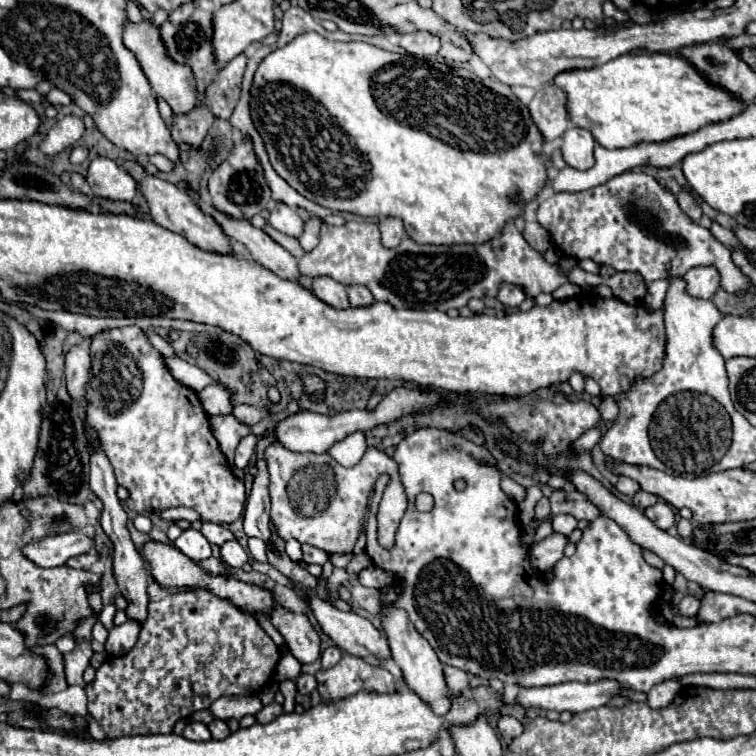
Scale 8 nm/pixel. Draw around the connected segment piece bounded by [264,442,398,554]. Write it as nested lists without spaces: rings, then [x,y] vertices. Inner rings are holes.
[[[272,442],[266,448],[266,464],[268,464],[268,472],[270,472],[270,500],[272,500],[272,508],[270,508],[270,518],[278,530],[278,534],[284,540],[296,538],[298,542],[306,542],[312,544],[328,554],[342,554],[342,552],[352,552],[358,536],[364,530],[364,514],[366,514],[366,506],[368,506],[368,498],[370,492],[374,490],[374,482],[380,474],[390,474],[398,478],[398,466],[396,462],[386,456],[384,452],[376,450],[376,448],[368,448],[366,454],[362,456],[362,460],[352,466],[352,468],[344,468],[340,466],[330,454],[296,454],[290,452],[288,448],[284,448],[278,442]],[[308,468],[308,478],[304,478],[304,482],[298,484],[298,478],[294,482],[294,502],[290,500],[288,494],[288,484],[294,476],[300,476],[300,472]],[[326,472],[332,472],[334,476],[334,496],[328,498],[326,506],[322,506],[322,514],[320,514],[320,488],[324,488],[322,480],[326,476]]]

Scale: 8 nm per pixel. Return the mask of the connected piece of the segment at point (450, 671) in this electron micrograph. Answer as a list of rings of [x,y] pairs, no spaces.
[[[444,666],[444,678],[446,678],[446,684],[450,690],[454,692],[464,692],[468,690],[468,674],[460,668],[454,668],[454,666]]]

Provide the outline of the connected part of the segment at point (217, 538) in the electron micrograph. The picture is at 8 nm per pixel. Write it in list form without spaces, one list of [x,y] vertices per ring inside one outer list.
[[[204,522],[202,534],[208,538],[210,544],[218,544],[218,546],[222,546],[228,540],[236,540],[236,536],[226,526],[220,526],[220,524],[214,524],[214,522]]]

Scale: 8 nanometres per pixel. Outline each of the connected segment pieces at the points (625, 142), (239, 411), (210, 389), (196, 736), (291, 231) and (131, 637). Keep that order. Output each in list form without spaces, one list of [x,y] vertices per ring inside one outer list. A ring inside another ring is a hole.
[[[622,54],[612,62],[594,68],[576,68],[556,74],[552,80],[566,94],[566,112],[574,126],[590,130],[604,148],[624,148],[636,142],[664,142],[680,134],[690,134],[706,124],[724,122],[744,110],[744,104],[730,92],[706,84],[706,80],[682,58],[674,54]]]
[[[236,404],[234,406],[234,416],[240,422],[246,422],[250,426],[254,426],[256,422],[260,422],[262,418],[266,418],[270,412],[264,408],[256,408],[256,406],[248,406],[248,404]]]
[[[206,386],[200,394],[200,402],[204,402],[204,410],[208,410],[208,416],[216,414],[230,414],[230,394],[222,386]]]
[[[190,722],[190,724],[184,728],[182,736],[188,738],[188,740],[194,740],[194,742],[202,742],[202,740],[210,740],[210,738],[212,738],[208,726],[202,724],[202,722]]]
[[[278,202],[270,214],[270,220],[268,224],[272,228],[276,228],[278,232],[282,234],[288,234],[288,236],[294,236],[294,238],[300,238],[302,232],[304,232],[304,222],[302,218],[298,216],[298,212],[282,202]]]
[[[128,620],[122,626],[114,626],[106,638],[106,654],[110,656],[120,656],[132,650],[140,634],[140,624],[134,620]]]

